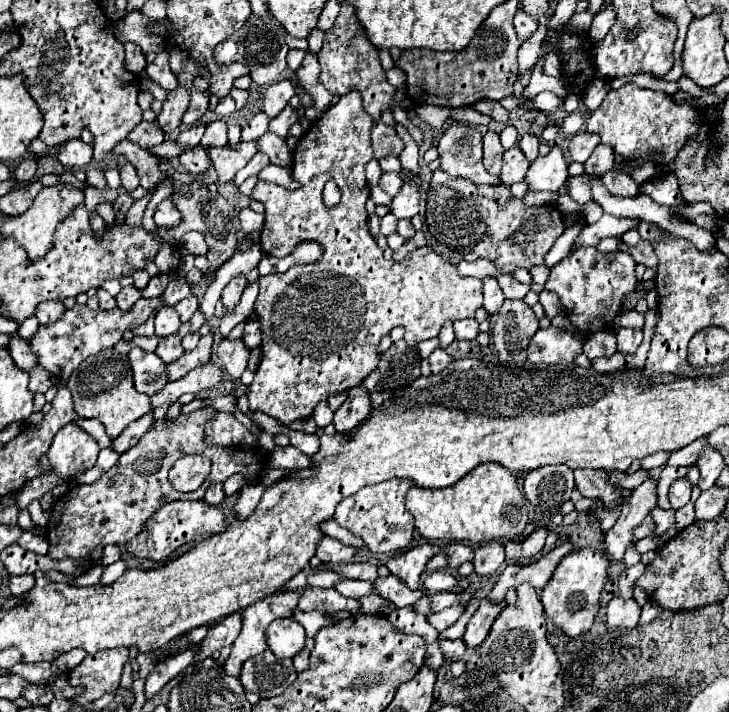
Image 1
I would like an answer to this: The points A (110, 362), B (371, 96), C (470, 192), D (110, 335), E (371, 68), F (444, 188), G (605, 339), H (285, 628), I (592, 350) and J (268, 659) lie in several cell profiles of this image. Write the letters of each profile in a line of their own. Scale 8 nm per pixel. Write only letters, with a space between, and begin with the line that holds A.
A
B E
C F
D
G I
H
J

